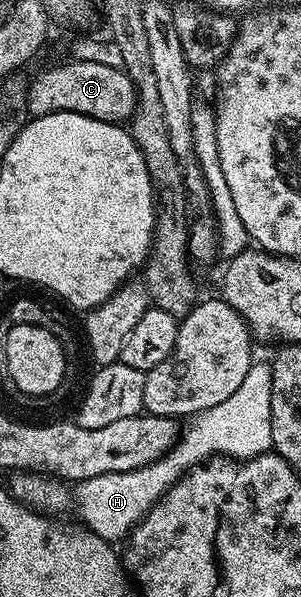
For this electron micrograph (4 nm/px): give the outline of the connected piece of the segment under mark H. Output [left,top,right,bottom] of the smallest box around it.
[72,363,272,543]

